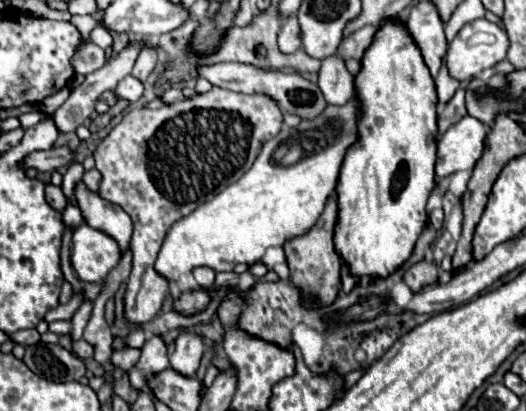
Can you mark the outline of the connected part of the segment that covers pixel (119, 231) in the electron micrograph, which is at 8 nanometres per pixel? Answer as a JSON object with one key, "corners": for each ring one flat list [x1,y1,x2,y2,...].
{"corners":[[77,182,75,186,75,200,83,212,85,222,97,230,107,232,111,238,117,240,121,252,125,252,133,232,133,224,127,212,103,200,97,192,87,192,87,188,83,188,83,182]]}

